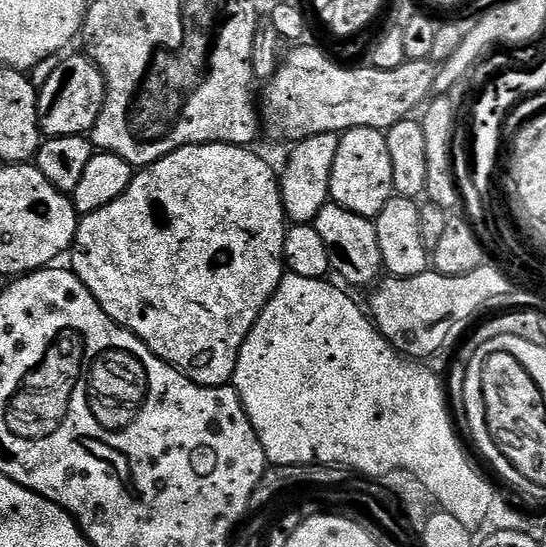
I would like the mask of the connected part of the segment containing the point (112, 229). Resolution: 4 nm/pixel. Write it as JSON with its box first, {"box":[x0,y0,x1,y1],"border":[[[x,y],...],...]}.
{"box":[69,145,289,385],"border":[[[186,145],[160,161],[140,168],[134,174],[129,187],[113,203],[101,207],[101,211],[86,214],[79,222],[79,230],[75,236],[75,244],[69,250],[69,268],[85,283],[85,287],[97,299],[99,306],[112,317],[118,325],[134,333],[160,357],[173,365],[180,373],[199,385],[225,385],[230,382],[237,367],[237,355],[241,355],[241,347],[265,303],[277,291],[281,283],[285,266],[283,248],[285,235],[289,228],[287,212],[283,206],[283,192],[279,190],[280,178],[271,170],[271,165],[263,157],[251,153],[250,148],[242,145]]]}

